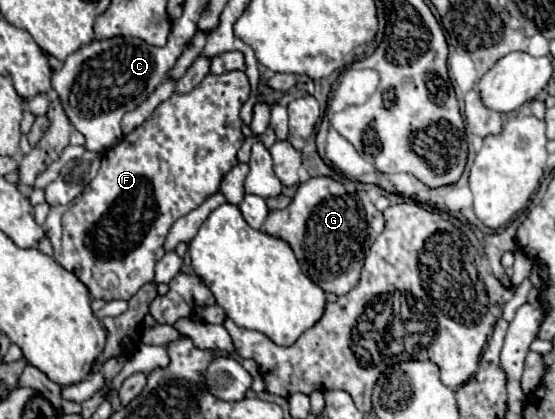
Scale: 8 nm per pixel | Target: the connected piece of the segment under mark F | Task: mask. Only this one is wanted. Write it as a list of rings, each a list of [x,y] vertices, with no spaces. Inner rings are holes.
[[[229,71],[223,75],[209,73],[193,91],[183,95],[173,93],[167,101],[157,105],[141,127],[103,153],[101,169],[89,183],[89,189],[71,205],[51,207],[45,231],[55,251],[53,257],[87,285],[93,299],[129,301],[145,283],[153,281],[153,267],[165,255],[163,243],[171,225],[219,191],[221,179],[239,163],[237,151],[245,139],[241,133],[243,123],[239,119],[239,109],[249,99],[249,93],[249,81],[243,71]]]

